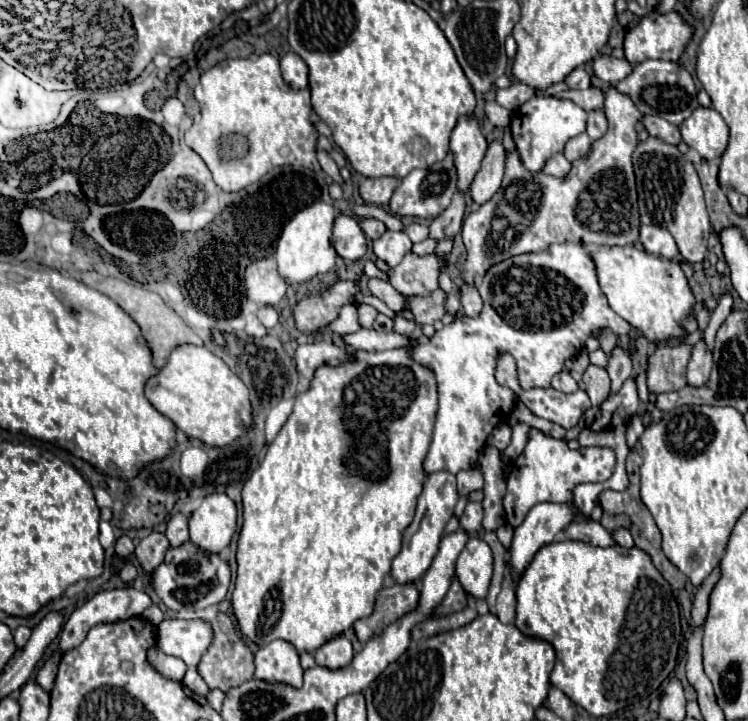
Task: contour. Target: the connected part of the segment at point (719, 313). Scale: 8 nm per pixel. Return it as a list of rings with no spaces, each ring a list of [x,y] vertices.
[[[724,293],[724,295],[720,297],[718,307],[716,307],[714,313],[712,313],[712,319],[710,319],[708,329],[704,331],[704,341],[706,341],[708,351],[712,351],[712,347],[714,347],[714,335],[716,335],[716,331],[718,331],[718,327],[724,323],[724,319],[730,315],[730,311],[732,311],[732,295],[730,295],[730,293]]]

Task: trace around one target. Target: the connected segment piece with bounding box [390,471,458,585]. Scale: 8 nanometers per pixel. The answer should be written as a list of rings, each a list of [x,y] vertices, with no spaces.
[[[438,471],[428,475],[426,483],[424,483],[424,491],[418,499],[418,509],[416,509],[416,517],[412,521],[412,525],[404,531],[404,539],[402,539],[402,551],[394,557],[392,561],[392,579],[400,585],[406,583],[418,583],[424,573],[428,571],[434,555],[438,553],[438,543],[442,539],[444,527],[448,523],[448,519],[454,513],[454,505],[458,501],[458,489],[456,489],[456,477],[448,471]]]

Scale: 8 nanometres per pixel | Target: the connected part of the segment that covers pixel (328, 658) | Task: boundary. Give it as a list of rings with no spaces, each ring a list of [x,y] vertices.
[[[336,637],[332,641],[328,641],[328,645],[322,645],[316,653],[314,653],[316,665],[326,667],[326,669],[346,669],[352,659],[352,643],[346,637]]]

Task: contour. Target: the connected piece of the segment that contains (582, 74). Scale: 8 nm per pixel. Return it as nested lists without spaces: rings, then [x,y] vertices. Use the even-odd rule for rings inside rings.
[[[578,67],[566,77],[566,83],[570,89],[588,89],[590,87],[590,73],[584,67]]]

